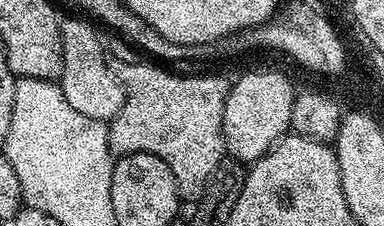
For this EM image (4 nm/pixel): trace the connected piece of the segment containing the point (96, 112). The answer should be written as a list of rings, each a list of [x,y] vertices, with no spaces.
[[[64,18],[60,21],[62,74],[58,83],[62,94],[66,94],[66,102],[70,102],[70,106],[74,106],[78,114],[86,114],[86,118],[110,122],[124,105],[124,86],[120,82],[119,75],[108,65],[108,60],[104,57],[99,34],[91,28],[93,25],[87,19],[84,20]]]

